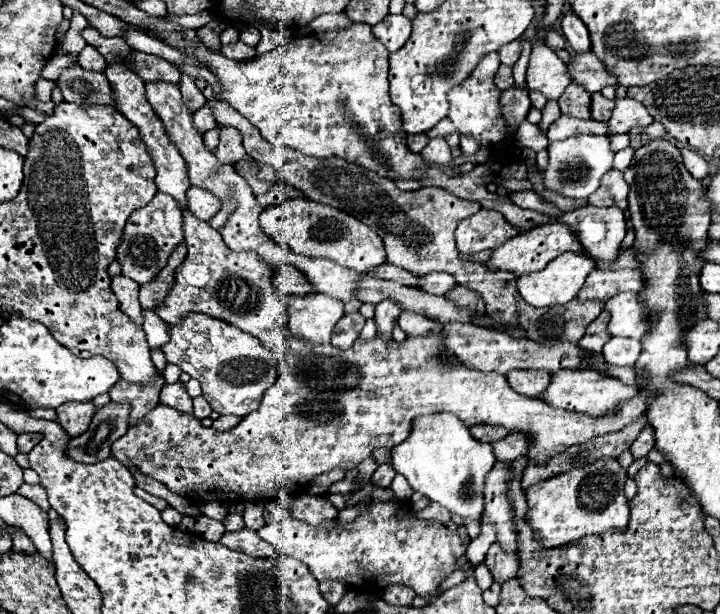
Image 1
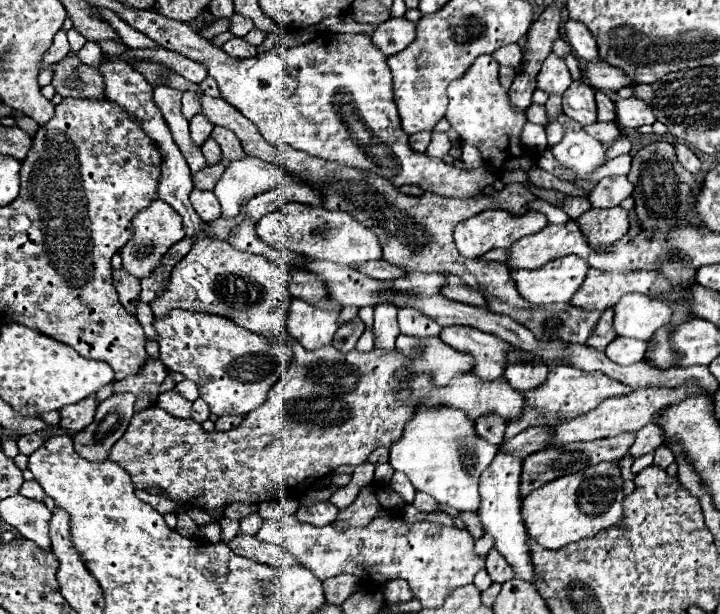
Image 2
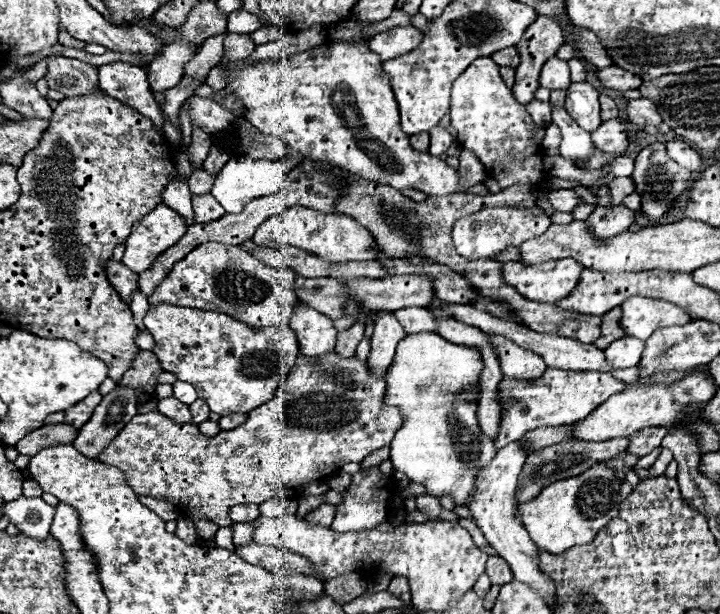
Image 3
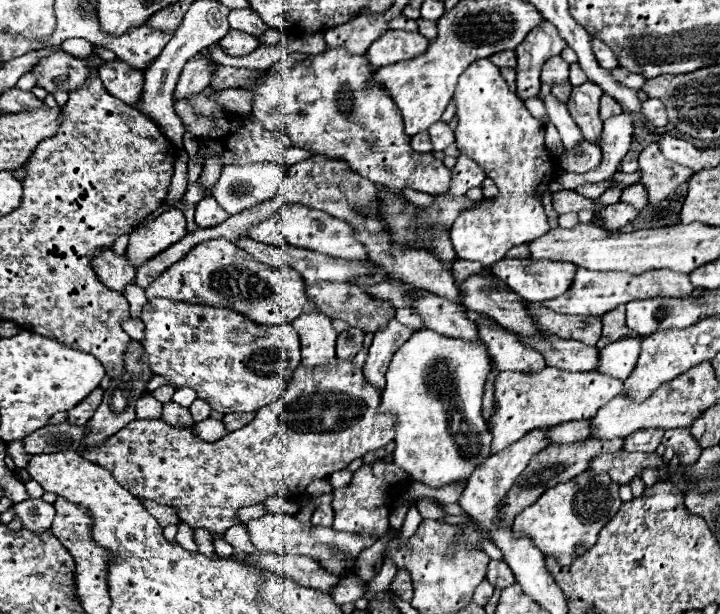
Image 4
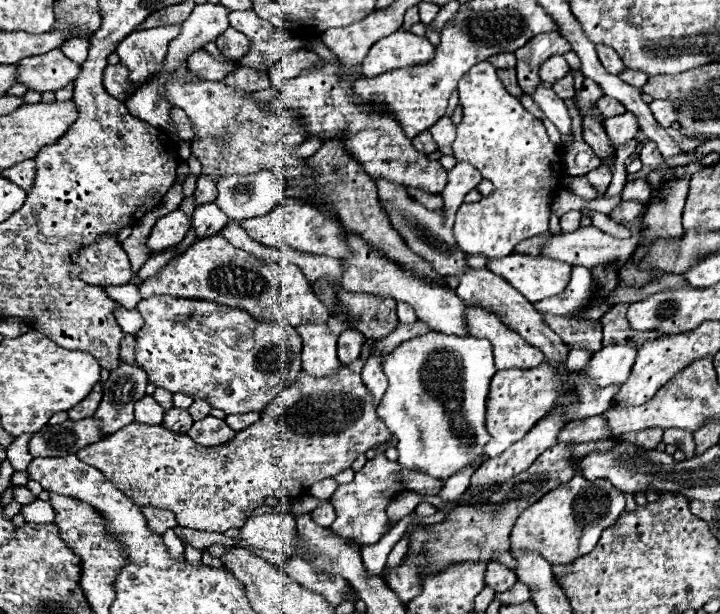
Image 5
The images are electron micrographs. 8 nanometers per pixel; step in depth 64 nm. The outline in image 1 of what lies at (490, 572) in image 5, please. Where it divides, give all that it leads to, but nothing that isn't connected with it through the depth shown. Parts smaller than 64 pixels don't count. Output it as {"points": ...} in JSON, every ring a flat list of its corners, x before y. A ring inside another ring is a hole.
{"points":[[496,542,490,546,484,564,486,564,488,570,492,572,494,582,500,582,500,584,506,582,506,580,516,578,518,568,520,568,518,562,516,562,510,554,506,554,506,552,500,548,500,544,496,544]]}

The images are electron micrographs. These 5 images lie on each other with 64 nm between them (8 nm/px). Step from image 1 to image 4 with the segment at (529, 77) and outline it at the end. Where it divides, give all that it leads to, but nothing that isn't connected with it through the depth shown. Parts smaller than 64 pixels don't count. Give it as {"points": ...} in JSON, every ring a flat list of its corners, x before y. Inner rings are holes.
{"points":[[560,56,550,58,544,68,542,68,542,82,554,86,554,84,562,84,568,80,568,68,570,64,564,62]]}

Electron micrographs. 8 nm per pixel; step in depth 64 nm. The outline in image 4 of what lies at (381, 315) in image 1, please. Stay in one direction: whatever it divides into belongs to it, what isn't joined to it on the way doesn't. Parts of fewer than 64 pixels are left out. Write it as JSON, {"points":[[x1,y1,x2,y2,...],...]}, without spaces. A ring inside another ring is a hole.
{"points":[[392,320,388,322,388,326,378,334,374,336,374,342,368,350,368,360,362,368,364,372,364,378,366,382,370,382,372,386,376,386,380,392,384,390,386,386,386,370,388,370,388,364,390,364,390,358,392,354,414,334,416,330,408,330,404,324]]}

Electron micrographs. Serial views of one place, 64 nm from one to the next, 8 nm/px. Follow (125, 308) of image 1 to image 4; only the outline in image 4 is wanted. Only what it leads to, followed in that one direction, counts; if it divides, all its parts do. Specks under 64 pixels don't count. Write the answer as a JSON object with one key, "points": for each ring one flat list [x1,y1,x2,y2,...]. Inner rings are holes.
{"points":[[112,246,96,250,92,268,98,282,104,282,110,290,116,292,122,292,124,286,136,278,136,268,128,262,128,258,124,258,124,254,116,254]]}

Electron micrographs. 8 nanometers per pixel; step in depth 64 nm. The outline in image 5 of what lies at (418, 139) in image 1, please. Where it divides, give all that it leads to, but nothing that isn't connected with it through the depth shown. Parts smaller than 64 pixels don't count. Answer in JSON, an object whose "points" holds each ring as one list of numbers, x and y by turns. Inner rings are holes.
{"points":[[424,132,424,134,418,134,418,136,414,138,414,148,416,148,418,152,424,152,424,154,430,154,430,152,438,150,438,146,436,146,434,138,432,138,428,132]]}

